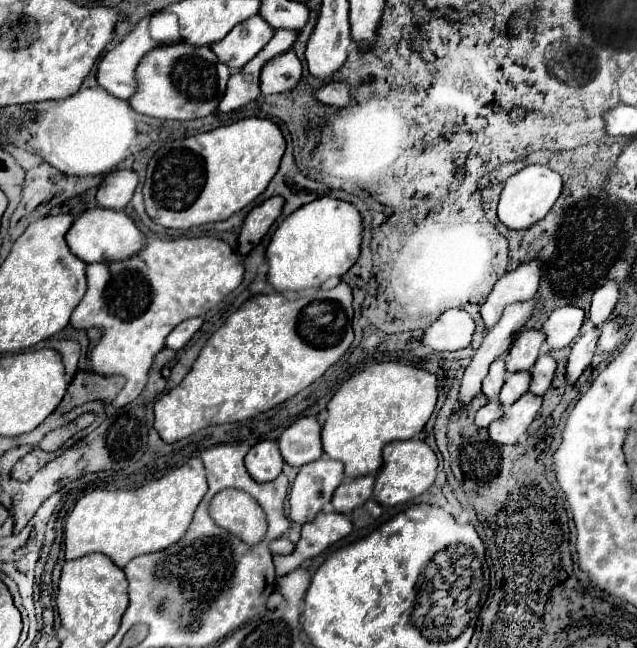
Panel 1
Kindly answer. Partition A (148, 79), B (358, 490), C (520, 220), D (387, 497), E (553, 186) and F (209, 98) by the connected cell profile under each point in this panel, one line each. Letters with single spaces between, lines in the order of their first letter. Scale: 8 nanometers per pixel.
A F
B
C E
D

